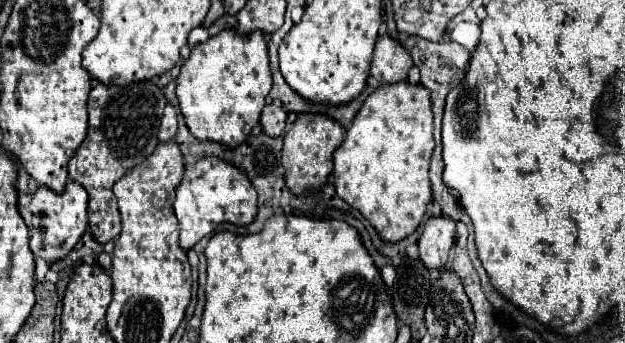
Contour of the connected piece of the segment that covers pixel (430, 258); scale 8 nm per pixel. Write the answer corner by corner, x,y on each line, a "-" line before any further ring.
444,214
432,216
424,224
424,232
418,240
420,260
424,262
424,266
440,270
448,260
454,240
456,240
456,220

